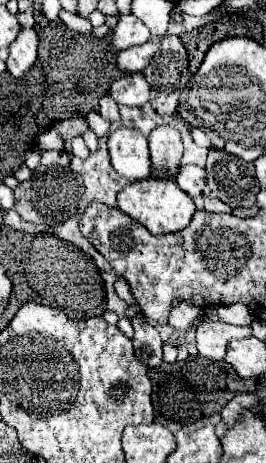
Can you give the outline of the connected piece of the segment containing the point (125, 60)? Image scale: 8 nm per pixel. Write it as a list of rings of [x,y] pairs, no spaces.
[[[146,42],[142,46],[126,48],[126,50],[118,52],[118,56],[116,56],[118,68],[126,74],[142,72],[152,62],[152,58],[158,54],[158,50],[160,50],[158,42]]]

